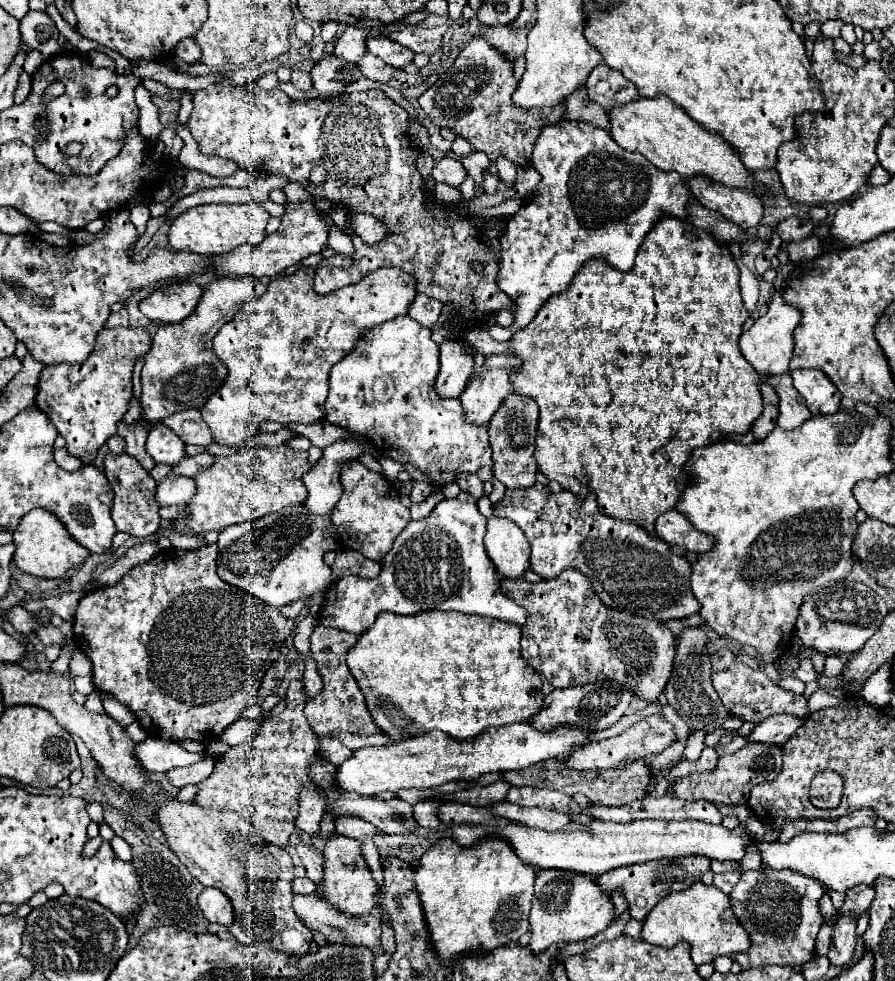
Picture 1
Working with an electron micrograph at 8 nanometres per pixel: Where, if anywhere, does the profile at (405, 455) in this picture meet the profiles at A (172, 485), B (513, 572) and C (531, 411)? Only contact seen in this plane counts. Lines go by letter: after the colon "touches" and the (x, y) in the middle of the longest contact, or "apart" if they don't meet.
A: apart
B: apart
C: touches (490, 446)

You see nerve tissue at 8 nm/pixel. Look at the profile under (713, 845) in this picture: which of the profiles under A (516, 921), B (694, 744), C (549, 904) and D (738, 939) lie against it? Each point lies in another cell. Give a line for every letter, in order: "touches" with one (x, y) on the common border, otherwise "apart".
A: touches (500, 837)
B: apart
C: touches (567, 870)
D: apart

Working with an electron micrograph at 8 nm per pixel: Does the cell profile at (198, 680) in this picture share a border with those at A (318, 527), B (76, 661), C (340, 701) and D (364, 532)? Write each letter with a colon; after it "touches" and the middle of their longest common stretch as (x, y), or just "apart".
A: touches (246, 590)
B: touches (87, 658)
C: apart
D: apart

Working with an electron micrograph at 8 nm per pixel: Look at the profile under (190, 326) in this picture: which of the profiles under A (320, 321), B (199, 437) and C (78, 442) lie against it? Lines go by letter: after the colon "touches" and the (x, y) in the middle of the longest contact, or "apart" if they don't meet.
A: touches (212, 345)
B: touches (179, 411)
C: touches (150, 347)

